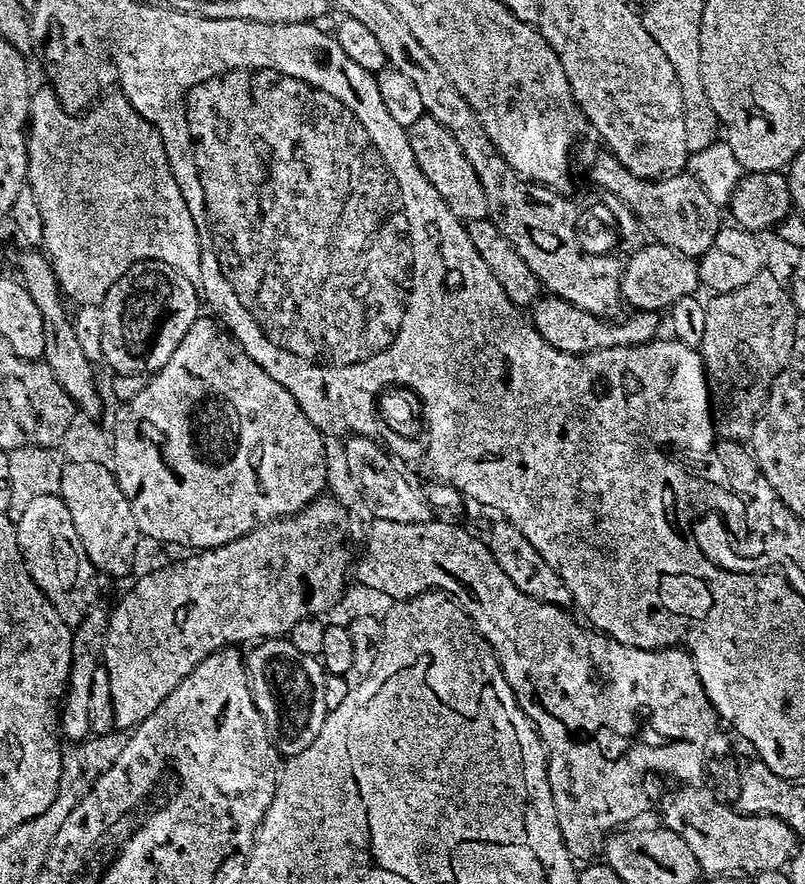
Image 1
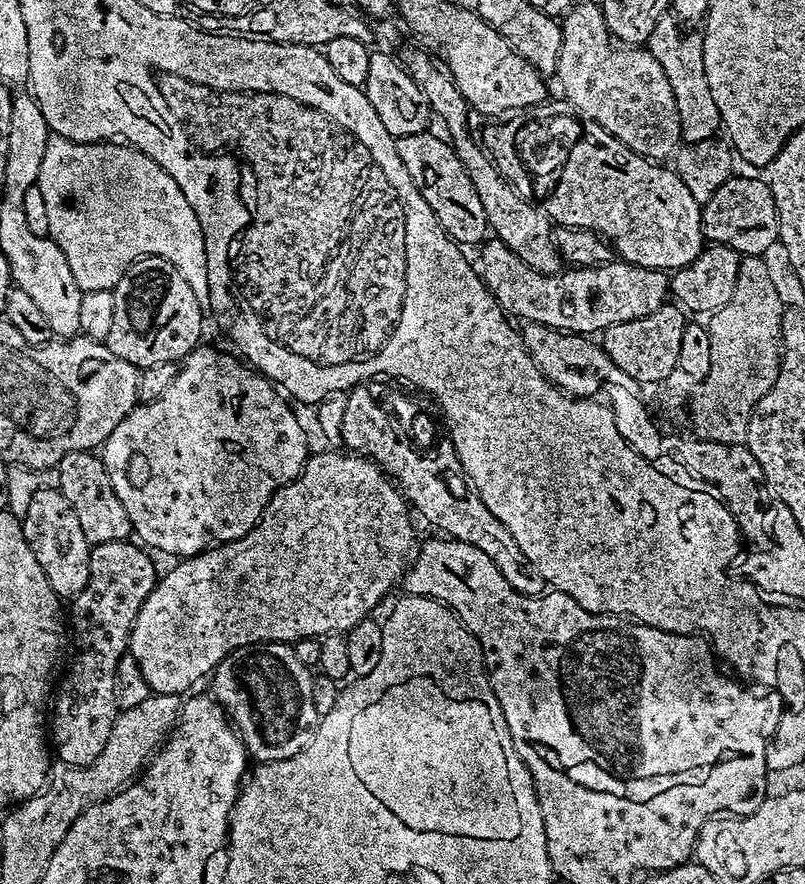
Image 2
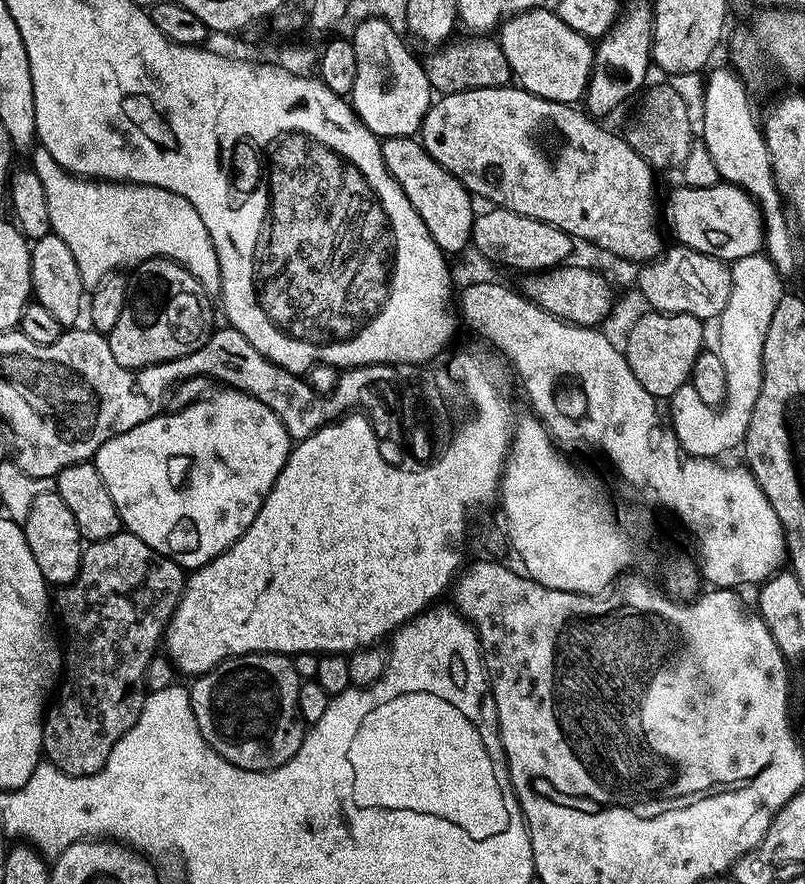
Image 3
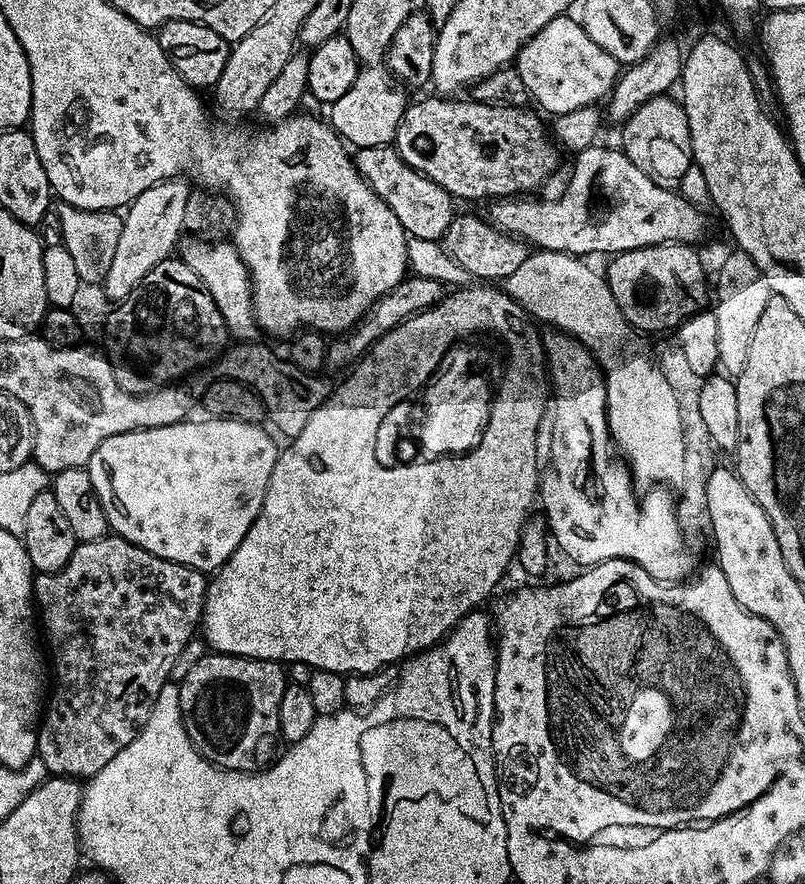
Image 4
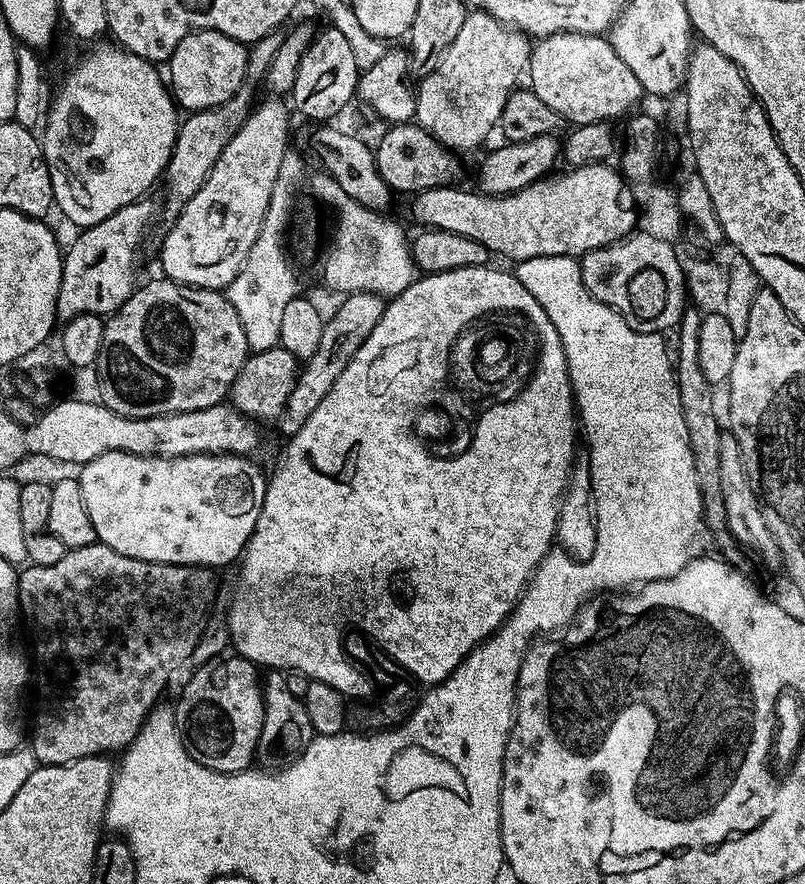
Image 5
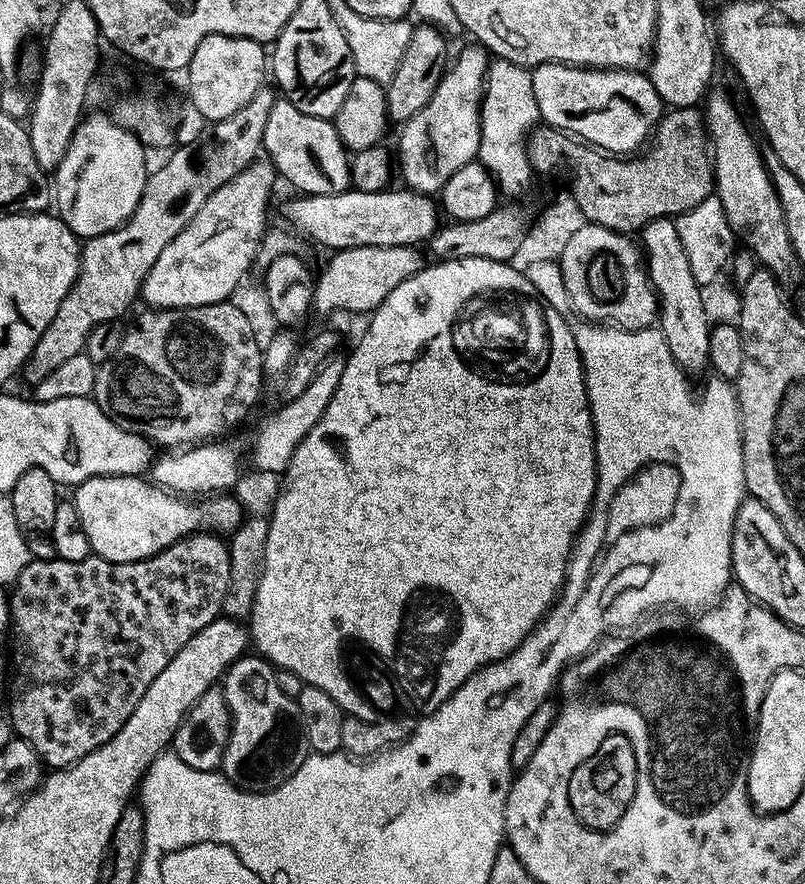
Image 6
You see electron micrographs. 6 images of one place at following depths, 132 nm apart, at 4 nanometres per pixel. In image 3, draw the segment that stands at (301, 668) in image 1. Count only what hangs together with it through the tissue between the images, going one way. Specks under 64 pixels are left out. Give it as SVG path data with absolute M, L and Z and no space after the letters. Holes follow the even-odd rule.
M247 652L245 656L229 656L227 660L223 660L221 664L214 666L210 671L205 672L203 676L195 677L190 684L192 709L194 710L194 718L198 722L198 730L202 734L202 738L219 756L226 758L226 762L230 762L242 770L250 770L251 772L269 772L278 766L282 766L287 760L294 758L294 754L299 750L304 741L306 725L304 721L301 720L300 711L298 710L298 690L300 689L301 683L301 678L292 665L291 655L278 652Z

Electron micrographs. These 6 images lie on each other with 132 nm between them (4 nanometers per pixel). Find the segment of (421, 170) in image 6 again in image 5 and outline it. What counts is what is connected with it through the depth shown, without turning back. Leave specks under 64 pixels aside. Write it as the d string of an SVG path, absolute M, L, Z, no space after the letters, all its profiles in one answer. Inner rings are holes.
M469 11L437 68L415 89L415 123L453 153L478 147L499 125L502 106L506 106L506 98L517 87L516 79L521 79L531 56L532 44L525 33L500 24L485 12Z

